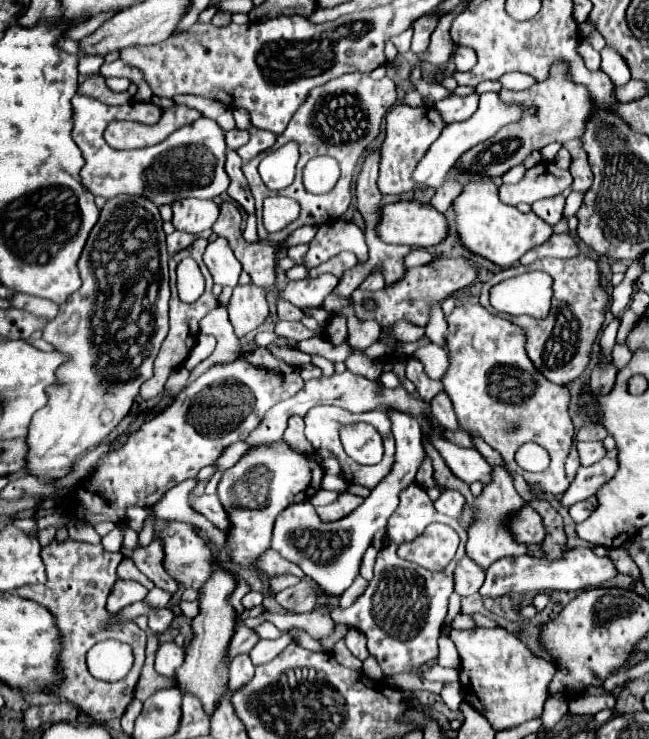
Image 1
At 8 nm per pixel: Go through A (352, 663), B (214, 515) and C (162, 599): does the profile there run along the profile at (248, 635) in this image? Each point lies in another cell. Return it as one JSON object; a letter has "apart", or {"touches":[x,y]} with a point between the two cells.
{"A":"apart","B":"apart","C":"apart"}

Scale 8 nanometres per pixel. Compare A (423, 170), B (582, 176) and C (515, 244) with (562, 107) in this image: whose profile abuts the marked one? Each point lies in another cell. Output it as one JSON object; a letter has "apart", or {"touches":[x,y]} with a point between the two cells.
{"A":{"touches":[487,139]},"B":{"touches":[570,139]},"C":{"touches":[487,178]}}

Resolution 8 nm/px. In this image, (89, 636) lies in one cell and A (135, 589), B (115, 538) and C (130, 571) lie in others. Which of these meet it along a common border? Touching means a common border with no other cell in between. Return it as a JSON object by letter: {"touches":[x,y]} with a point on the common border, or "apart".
{"A":{"touches":[108,596]},"B":{"touches":[107,550]},"C":{"touches":[117,567]}}

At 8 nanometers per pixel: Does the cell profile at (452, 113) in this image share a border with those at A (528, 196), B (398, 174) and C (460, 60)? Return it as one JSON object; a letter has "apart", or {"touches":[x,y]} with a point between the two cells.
{"A":"apart","B":{"touches":[440,114]},"C":"apart"}

